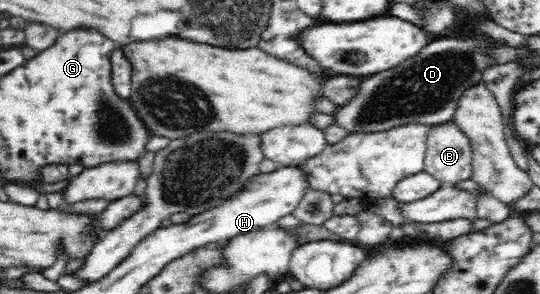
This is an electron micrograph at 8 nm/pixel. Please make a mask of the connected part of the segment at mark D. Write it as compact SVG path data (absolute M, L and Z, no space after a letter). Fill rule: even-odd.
M454 38L434 39L422 52L406 64L400 64L398 68L374 74L366 80L362 80L360 94L346 106L340 108L336 114L337 124L351 132L382 132L404 124L428 124L439 125L452 121L455 114L458 100L462 97L462 92L474 84L482 81L482 71L489 66L493 66L491 56L487 56L487 50L475 40L454 40Z

